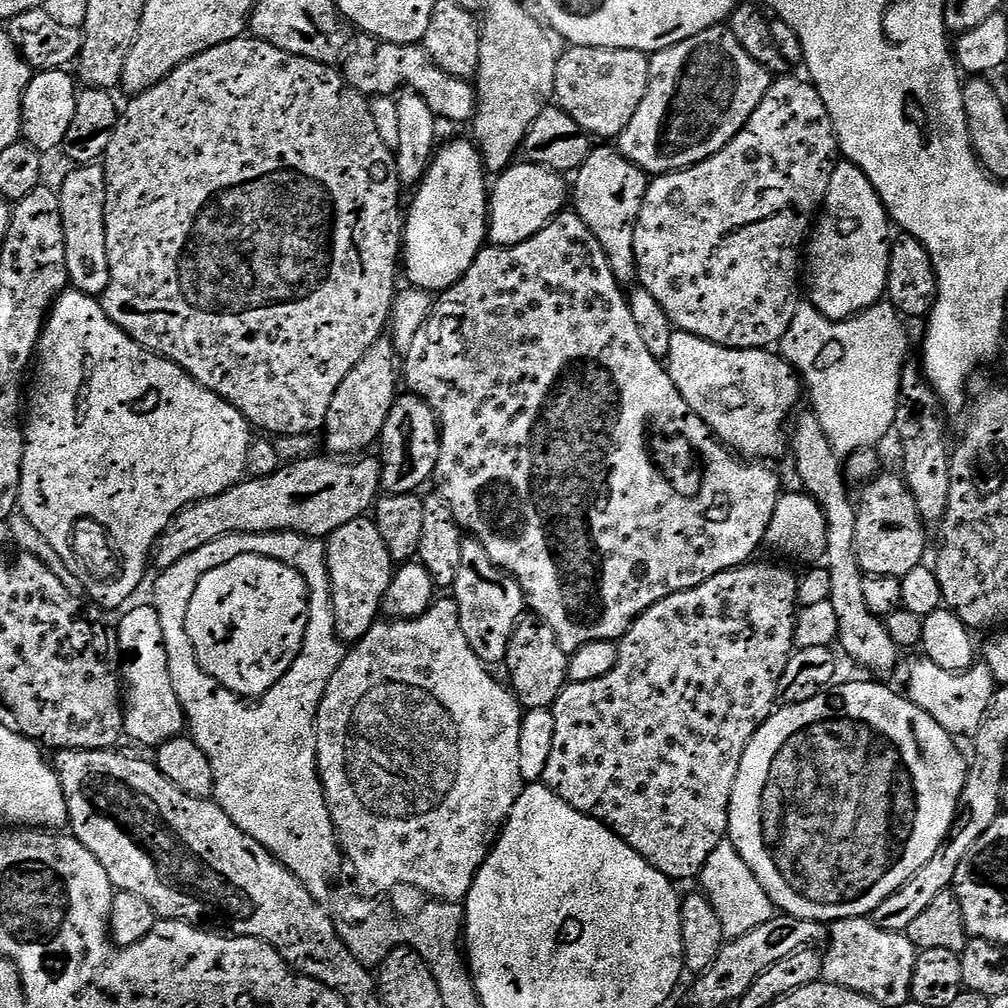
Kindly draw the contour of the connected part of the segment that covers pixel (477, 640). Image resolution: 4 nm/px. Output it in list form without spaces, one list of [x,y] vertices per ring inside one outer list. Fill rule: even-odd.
[[[468,538],[462,546],[462,563],[458,565],[458,578],[450,592],[458,606],[462,634],[466,634],[470,650],[485,664],[499,665],[506,658],[516,623],[526,612],[524,592],[516,579],[496,565],[480,543]]]

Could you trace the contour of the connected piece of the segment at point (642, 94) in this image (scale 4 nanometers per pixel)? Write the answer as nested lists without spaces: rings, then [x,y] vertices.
[[[568,46],[565,49],[565,52],[563,49],[556,57],[556,73],[554,74],[555,107],[562,109],[566,114],[570,114],[570,118],[574,118],[574,122],[578,122],[578,126],[582,126],[582,130],[586,130],[589,136],[593,138],[599,138],[599,136],[618,138],[624,133],[626,126],[630,126],[630,118],[634,118],[638,106],[642,106],[642,98],[646,98],[648,79],[650,78],[649,57],[639,50],[630,50],[629,48],[574,48]]]

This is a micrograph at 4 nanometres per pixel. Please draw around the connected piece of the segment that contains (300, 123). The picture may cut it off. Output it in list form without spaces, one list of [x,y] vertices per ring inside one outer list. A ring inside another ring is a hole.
[[[241,38],[241,39],[239,39],[239,40],[231,40],[231,41],[230,41],[230,42],[226,42],[226,43],[225,43],[225,44],[219,44],[219,45],[218,45],[218,46],[214,46],[214,47],[213,47],[213,48],[208,48],[208,49],[206,49],[206,50],[205,50],[205,52],[203,52],[203,53],[202,53],[202,54],[198,54],[198,55],[197,55],[197,56],[195,56],[195,57],[194,57],[194,58],[190,58],[190,59],[189,59],[189,60],[187,60],[187,61],[186,61],[186,63],[185,63],[185,64],[183,64],[183,65],[182,65],[182,66],[178,66],[178,67],[177,67],[177,68],[176,68],[176,69],[175,69],[175,70],[174,70],[174,71],[172,71],[172,73],[170,73],[170,74],[169,74],[169,75],[168,75],[168,77],[167,77],[167,78],[165,78],[165,79],[164,79],[164,80],[163,80],[163,81],[162,81],[162,82],[158,82],[158,83],[157,83],[157,84],[156,84],[156,85],[154,85],[154,86],[153,86],[153,87],[152,87],[152,88],[151,88],[151,89],[150,89],[150,90],[146,90],[146,91],[145,91],[145,92],[141,92],[141,93],[139,93],[139,94],[136,94],[136,95],[133,95],[133,96],[132,96],[132,97],[131,97],[131,99],[129,99],[129,100],[132,100],[132,101],[130,101],[130,102],[129,102],[129,104],[128,104],[128,105],[127,105],[127,104],[126,104],[126,103],[125,103],[125,104],[124,104],[124,105],[123,105],[123,108],[122,108],[122,111],[121,111],[121,113],[120,113],[120,121],[118,121],[118,123],[116,123],[116,129],[114,129],[114,130],[113,130],[113,132],[111,132],[111,134],[110,134],[110,135],[109,135],[109,138],[108,138],[108,144],[107,144],[107,145],[106,145],[106,146],[105,146],[105,148],[104,148],[104,150],[103,150],[103,153],[102,153],[102,167],[103,167],[103,170],[104,170],[104,173],[105,173],[105,174],[106,174],[106,258],[110,258],[110,286],[106,286],[106,290],[105,290],[105,291],[104,291],[104,294],[103,294],[103,296],[101,296],[101,297],[99,297],[99,302],[100,302],[100,305],[102,305],[102,307],[103,307],[103,308],[104,308],[104,309],[105,309],[105,310],[106,310],[106,314],[107,314],[107,315],[108,315],[108,317],[110,317],[110,318],[111,318],[111,320],[112,320],[112,321],[114,321],[114,323],[115,323],[115,324],[117,324],[117,325],[118,325],[118,327],[120,327],[120,328],[121,328],[121,330],[122,330],[122,331],[124,331],[124,333],[125,333],[125,334],[126,334],[126,335],[127,335],[127,336],[129,336],[129,337],[130,337],[130,339],[132,339],[132,340],[133,340],[133,341],[134,341],[134,342],[138,342],[138,343],[139,343],[139,344],[141,344],[141,346],[142,346],[142,347],[143,347],[143,348],[148,348],[148,349],[150,349],[150,351],[151,351],[151,352],[156,352],[156,353],[158,353],[158,355],[160,355],[160,356],[164,356],[164,357],[166,357],[166,358],[167,358],[167,360],[173,360],[173,361],[174,361],[174,362],[175,362],[175,364],[176,364],[176,365],[178,365],[178,367],[180,367],[180,368],[181,368],[181,369],[182,369],[182,370],[186,370],[186,371],[187,371],[187,372],[188,372],[188,373],[189,373],[189,374],[190,374],[190,375],[192,375],[192,377],[193,377],[193,378],[195,378],[195,379],[196,379],[196,380],[197,380],[197,382],[199,382],[199,384],[201,384],[201,385],[202,385],[202,386],[206,386],[206,387],[207,387],[207,388],[208,388],[208,389],[209,389],[209,390],[210,390],[210,391],[211,391],[211,392],[213,392],[213,393],[214,393],[214,394],[218,394],[218,395],[219,395],[219,396],[221,396],[221,397],[222,397],[222,398],[223,398],[223,400],[225,400],[225,401],[226,401],[226,402],[230,402],[230,403],[231,403],[231,404],[233,404],[233,405],[234,405],[234,407],[236,407],[236,408],[237,408],[237,409],[238,409],[238,411],[240,411],[240,412],[241,412],[241,413],[242,413],[242,415],[243,415],[243,416],[245,416],[245,418],[247,418],[247,420],[248,420],[248,423],[249,423],[249,424],[251,424],[251,425],[253,425],[253,426],[255,426],[255,427],[256,427],[256,428],[257,428],[257,429],[260,429],[260,428],[265,428],[265,430],[266,430],[266,431],[268,431],[268,432],[273,432],[273,434],[272,434],[272,433],[268,433],[268,434],[271,434],[271,435],[272,435],[272,436],[273,436],[273,437],[276,437],[276,438],[283,438],[283,437],[285,437],[285,436],[312,436],[312,435],[313,435],[313,434],[316,434],[316,433],[319,433],[319,432],[320,432],[320,431],[321,431],[321,429],[323,429],[323,426],[324,426],[324,419],[325,419],[325,418],[326,418],[326,414],[327,414],[327,413],[328,413],[328,411],[329,411],[329,410],[330,410],[330,402],[334,402],[334,394],[335,394],[335,393],[336,393],[336,391],[337,391],[337,390],[338,390],[338,386],[342,386],[342,378],[346,378],[346,374],[350,374],[350,370],[354,370],[354,366],[358,366],[358,362],[362,362],[362,358],[363,358],[363,357],[364,357],[364,355],[365,355],[365,354],[366,354],[366,350],[370,350],[370,346],[374,346],[374,342],[375,342],[375,341],[376,341],[376,340],[379,340],[379,339],[381,339],[381,337],[383,337],[383,336],[384,336],[384,335],[385,335],[385,332],[386,332],[386,329],[387,329],[387,328],[388,328],[388,327],[389,327],[389,324],[390,324],[390,317],[391,317],[391,314],[392,314],[392,301],[393,301],[393,300],[395,300],[395,299],[396,299],[396,293],[397,293],[397,291],[398,291],[398,283],[397,283],[397,284],[396,284],[396,268],[397,268],[397,272],[398,272],[398,265],[399,265],[399,264],[400,264],[400,263],[401,263],[401,260],[402,260],[402,204],[401,204],[401,208],[400,208],[400,192],[401,192],[401,193],[402,193],[402,185],[401,185],[401,183],[400,183],[400,179],[399,179],[399,178],[398,178],[398,166],[397,166],[397,165],[396,165],[396,153],[395,153],[395,151],[393,151],[393,149],[391,149],[391,148],[388,148],[388,147],[387,147],[387,146],[386,146],[386,142],[382,142],[382,137],[381,137],[381,136],[380,136],[380,135],[378,135],[378,130],[377,130],[377,129],[376,129],[376,127],[375,127],[375,126],[374,126],[374,118],[373,118],[373,117],[372,117],[372,115],[371,115],[371,114],[370,114],[370,103],[369,103],[369,101],[368,101],[368,100],[367,100],[367,99],[366,99],[366,97],[364,97],[364,95],[363,95],[363,94],[361,94],[361,92],[360,92],[360,91],[359,91],[359,90],[358,90],[358,89],[357,89],[357,88],[352,88],[352,87],[350,87],[350,85],[349,85],[349,84],[348,84],[348,82],[347,82],[347,80],[345,80],[345,79],[344,79],[344,77],[343,77],[343,75],[341,75],[341,73],[340,73],[340,72],[339,72],[339,71],[337,71],[337,69],[336,69],[336,68],[335,68],[335,67],[332,67],[332,66],[329,66],[329,65],[326,65],[326,64],[319,64],[319,63],[318,63],[318,62],[314,62],[314,61],[313,61],[313,60],[308,60],[308,59],[306,59],[306,57],[305,57],[305,56],[295,56],[295,55],[294,55],[294,54],[286,54],[286,53],[285,53],[285,52],[283,52],[283,51],[282,51],[282,50],[278,50],[278,49],[277,49],[277,48],[275,48],[275,47],[274,47],[274,46],[270,46],[270,45],[269,45],[269,44],[267,44],[267,43],[266,43],[266,42],[262,42],[262,41],[261,41],[261,40],[258,40],[258,39],[255,39],[255,38]]]

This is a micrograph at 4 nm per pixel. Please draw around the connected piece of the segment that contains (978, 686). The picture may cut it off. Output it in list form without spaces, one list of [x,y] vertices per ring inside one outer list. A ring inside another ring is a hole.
[[[921,659],[910,668],[909,688],[906,689],[909,699],[930,714],[949,735],[956,738],[964,735],[974,738],[980,731],[981,723],[996,689],[996,681],[988,665],[978,662],[966,671],[958,673],[944,670],[932,659]]]

